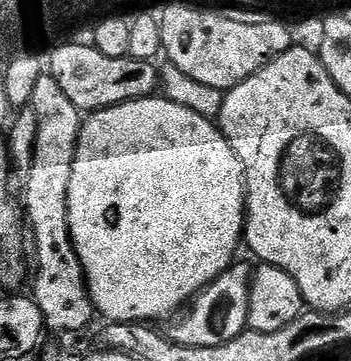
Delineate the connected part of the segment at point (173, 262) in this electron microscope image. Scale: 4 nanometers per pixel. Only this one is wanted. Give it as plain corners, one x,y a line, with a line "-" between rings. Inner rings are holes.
165,98
124,102
120,106
91,112
82,121
76,158
72,162
72,178
68,178
68,226
80,266
86,275
94,311
101,319
103,316
103,321
140,324
162,320
165,316
170,318
235,263
237,256
234,255
238,247
243,247
246,230
246,175
236,150
232,150
215,121
196,114
196,110
188,110
188,106
176,106
176,102

